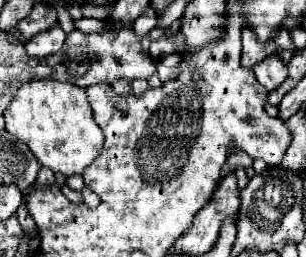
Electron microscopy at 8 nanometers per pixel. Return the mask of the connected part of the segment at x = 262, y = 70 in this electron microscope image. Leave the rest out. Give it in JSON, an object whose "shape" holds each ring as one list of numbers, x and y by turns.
{"shape":[[277,53,265,57,265,61,261,61,261,65,255,65,253,71,255,71,257,81,259,81,267,91,277,89,277,87,285,81,285,77,287,77,287,67,281,63,281,59,279,59]]}

